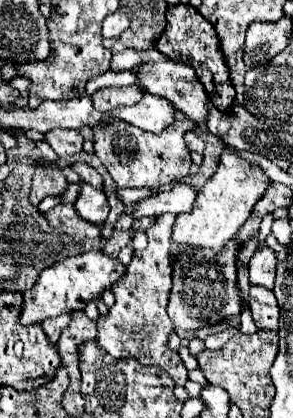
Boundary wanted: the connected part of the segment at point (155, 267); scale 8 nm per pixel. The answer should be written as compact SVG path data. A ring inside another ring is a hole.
M163 213L155 219L155 223L147 229L149 245L145 251L135 253L131 263L127 265L127 273L121 283L111 287L115 295L115 305L107 315L97 319L97 343L111 357L135 357L141 365L159 367L165 371L175 385L185 385L187 369L181 363L177 351L167 347L167 337L173 331L173 323L167 317L167 301L171 293L171 263L169 263L169 243L175 215Z

